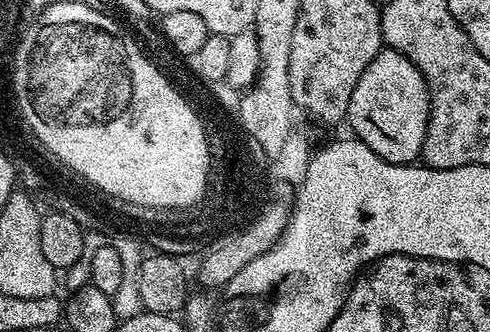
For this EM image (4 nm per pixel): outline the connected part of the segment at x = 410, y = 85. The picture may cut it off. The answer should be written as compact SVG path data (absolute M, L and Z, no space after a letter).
M384 47L365 66L365 74L357 78L353 98L349 98L346 123L355 131L354 139L365 142L385 162L414 165L423 151L430 117L431 95L421 70L405 54Z

